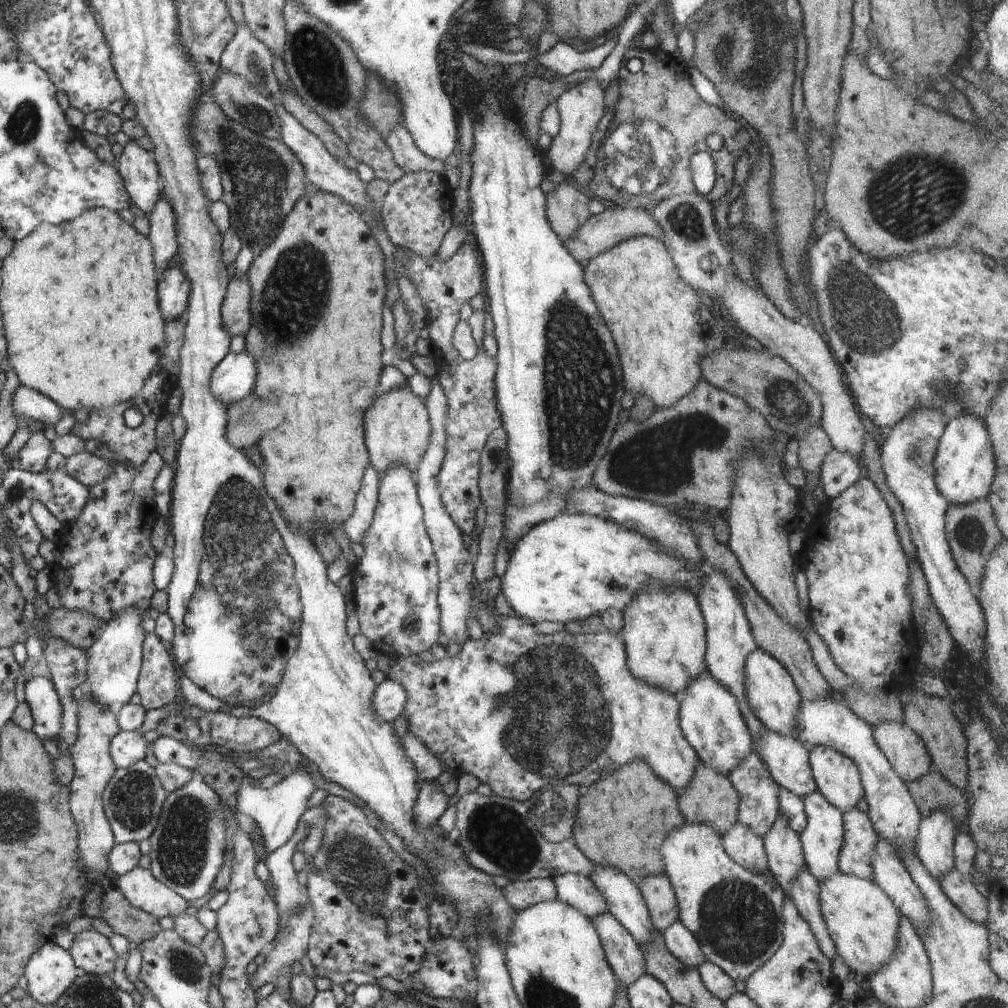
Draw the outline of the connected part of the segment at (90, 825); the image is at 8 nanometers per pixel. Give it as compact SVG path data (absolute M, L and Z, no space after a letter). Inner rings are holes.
M92 696L87 699L84 697L84 700L79 701L78 736L76 742L68 748L75 766L75 773L67 787L72 789L70 808L77 822L81 862L86 864L86 872L94 874L94 882L98 885L108 871L110 851L118 843L113 835L112 825L105 815L104 792L109 786L110 779L116 774L117 765L114 764L110 746L120 732L117 707L104 708Z

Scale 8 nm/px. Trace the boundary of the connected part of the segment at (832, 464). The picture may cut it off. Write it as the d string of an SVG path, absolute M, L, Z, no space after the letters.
M831 449L820 468L820 484L828 501L836 498L862 476L860 463L848 452Z

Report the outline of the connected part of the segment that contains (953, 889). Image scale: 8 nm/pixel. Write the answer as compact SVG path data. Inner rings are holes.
M958 869L944 874L939 880L942 892L950 899L950 902L966 916L977 923L985 923L988 920L989 902L975 887L975 883L969 877L965 877Z

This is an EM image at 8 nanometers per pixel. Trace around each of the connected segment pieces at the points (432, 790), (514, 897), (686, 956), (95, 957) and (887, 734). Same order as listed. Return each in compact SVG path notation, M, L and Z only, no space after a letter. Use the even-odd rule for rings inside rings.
M435 779L431 782L423 780L418 800L414 804L414 822L418 824L418 828L426 830L437 824L438 819L449 806L449 799L450 797Z
M551 878L510 881L504 886L504 898L516 911L526 910L542 901L557 899L556 887Z
M680 919L664 930L662 938L668 952L671 952L682 964L690 968L700 968L700 964L707 961L698 941L686 930Z
M98 930L76 933L74 944L67 951L73 955L82 973L112 978L117 960L116 952L110 946L108 938Z
M884 722L873 726L873 737L904 782L918 780L933 769L925 742L906 723Z

